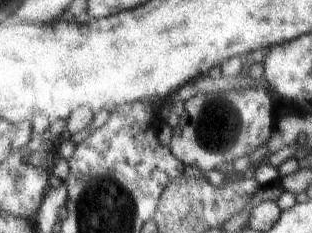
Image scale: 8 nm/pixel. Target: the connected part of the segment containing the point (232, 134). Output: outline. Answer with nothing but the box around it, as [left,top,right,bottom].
[170,87,279,171]

